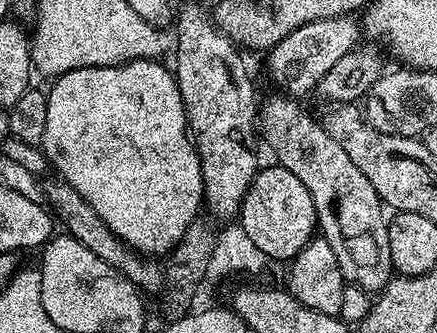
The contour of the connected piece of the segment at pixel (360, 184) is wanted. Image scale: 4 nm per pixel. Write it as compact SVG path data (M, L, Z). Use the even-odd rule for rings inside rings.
M291 96L262 99L257 110L257 130L276 154L278 165L284 166L313 196L318 233L333 248L337 264L341 264L344 283L368 292L387 287L393 277L389 256L388 215L373 184L365 180L361 168L349 160L345 148L325 132L322 121L310 118Z

